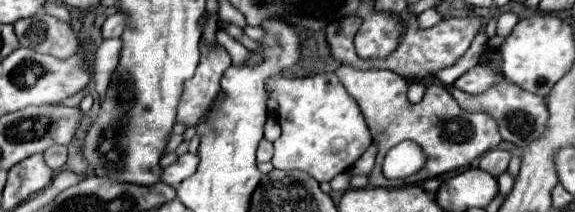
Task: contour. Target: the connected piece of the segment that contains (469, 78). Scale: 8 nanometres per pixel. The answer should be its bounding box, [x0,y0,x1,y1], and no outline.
[454,66,504,94]

